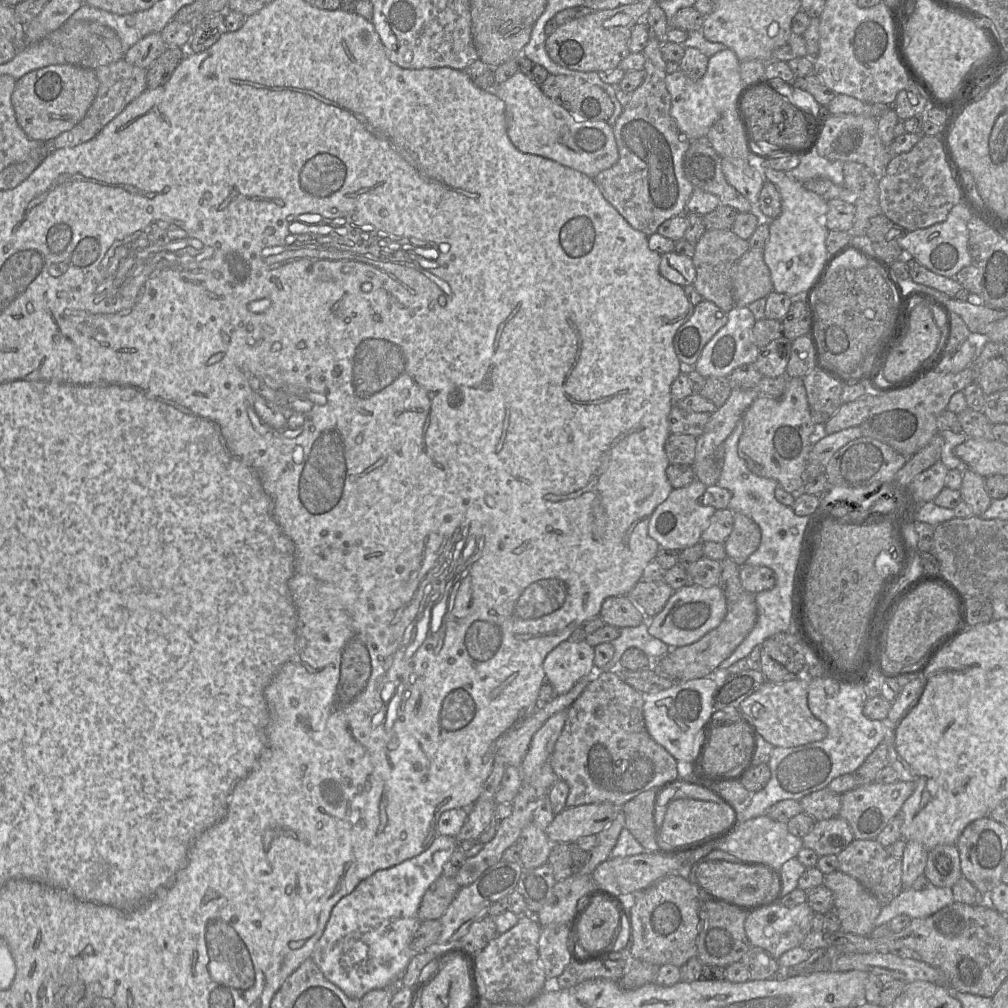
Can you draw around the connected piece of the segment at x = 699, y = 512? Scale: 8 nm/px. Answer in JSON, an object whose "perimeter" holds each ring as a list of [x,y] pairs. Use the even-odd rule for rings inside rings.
{"perimeter":[[[694,479],[685,487],[673,489],[667,499],[653,511],[649,518],[648,534],[660,548],[682,551],[700,543],[701,535],[716,511],[713,506],[703,506],[698,503],[698,499],[706,489],[705,484]]]}

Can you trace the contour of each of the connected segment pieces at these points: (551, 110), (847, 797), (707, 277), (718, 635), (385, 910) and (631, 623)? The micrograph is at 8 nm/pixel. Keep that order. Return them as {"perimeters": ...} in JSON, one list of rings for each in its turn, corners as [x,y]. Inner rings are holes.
{"perimeters":[[[[518,71],[503,83],[486,89],[505,102],[507,134],[513,145],[524,153],[551,159],[593,178],[612,167],[619,158],[609,121],[582,120],[548,98],[540,86]]],[[[898,780],[894,783],[882,784],[876,781],[854,789],[841,795],[841,808],[839,817],[846,820],[851,827],[854,839],[873,840],[897,815],[904,802],[909,798],[916,788],[914,782]]],[[[706,230],[695,244],[692,256],[696,276],[693,286],[703,297],[703,300],[713,302],[719,308],[728,312],[735,307],[732,293],[731,271],[735,262],[749,250],[747,240],[728,230]]],[[[744,591],[738,600],[727,606],[723,621],[698,641],[678,648],[671,648],[669,653],[659,660],[652,660],[652,670],[659,676],[679,681],[705,678],[710,675],[748,636],[757,621],[755,595]]],[[[437,835],[424,852],[395,866],[376,871],[335,904],[311,955],[329,981],[357,1001],[374,989],[388,988],[392,985],[395,985],[396,989],[400,984],[400,977],[416,953],[411,948],[411,940],[421,924],[418,911],[423,895],[431,884],[442,876],[443,866],[457,846],[455,837]]],[[[613,596],[604,600],[599,613],[605,624],[617,627],[636,627],[645,621],[645,614],[626,596]]]]}

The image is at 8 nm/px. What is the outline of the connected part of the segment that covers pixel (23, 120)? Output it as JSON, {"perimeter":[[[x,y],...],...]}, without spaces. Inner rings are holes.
{"perimeter":[[[55,64],[28,72],[16,80],[11,96],[19,126],[32,140],[51,142],[72,129],[87,113],[98,91],[94,69],[72,64]]]}

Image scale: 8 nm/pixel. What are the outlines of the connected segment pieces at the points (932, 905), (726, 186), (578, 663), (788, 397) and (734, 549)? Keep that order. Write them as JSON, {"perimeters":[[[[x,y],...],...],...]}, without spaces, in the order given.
{"perimeters":[[[[928,883],[922,890],[904,889],[890,904],[881,908],[876,925],[888,923],[902,914],[911,919],[926,918],[953,902],[950,887],[936,887]]],[[[707,140],[690,142],[684,154],[684,173],[694,188],[717,196],[721,205],[730,206],[739,213],[753,211],[749,200],[727,182],[721,156]]],[[[585,640],[563,641],[547,654],[543,669],[555,695],[567,693],[579,680],[595,674],[594,654]]],[[[789,378],[784,392],[779,397],[759,395],[742,416],[743,432],[738,441],[738,455],[743,459],[748,469],[757,476],[773,479],[785,491],[794,494],[803,493],[803,473],[808,463],[811,450],[810,435],[814,431],[807,400],[806,389],[802,378]]],[[[734,513],[733,529],[724,542],[728,558],[738,566],[743,566],[748,557],[754,553],[761,542],[761,530],[749,517]]]]}

